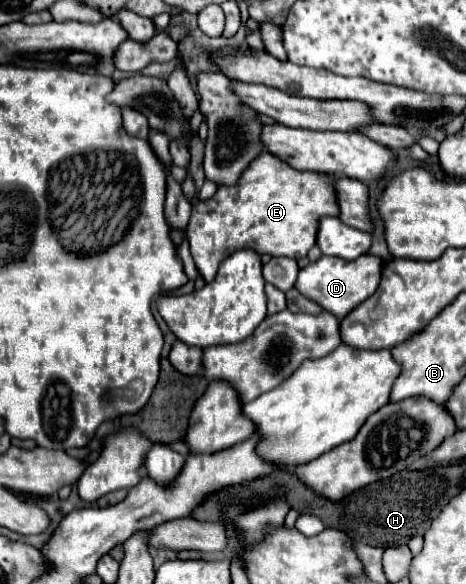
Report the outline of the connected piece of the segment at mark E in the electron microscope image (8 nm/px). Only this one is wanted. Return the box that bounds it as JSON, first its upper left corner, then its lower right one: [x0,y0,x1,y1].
[186,152,336,282]

